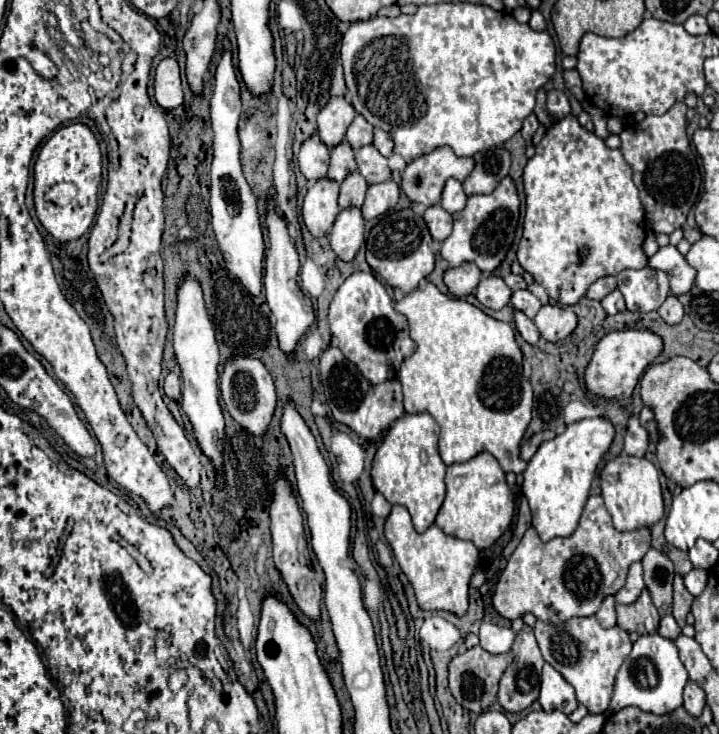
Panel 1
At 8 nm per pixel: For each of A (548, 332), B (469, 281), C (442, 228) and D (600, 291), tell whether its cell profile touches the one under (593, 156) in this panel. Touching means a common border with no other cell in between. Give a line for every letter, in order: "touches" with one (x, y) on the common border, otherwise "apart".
A: touches (560, 304)
B: apart
C: apart
D: touches (597, 279)

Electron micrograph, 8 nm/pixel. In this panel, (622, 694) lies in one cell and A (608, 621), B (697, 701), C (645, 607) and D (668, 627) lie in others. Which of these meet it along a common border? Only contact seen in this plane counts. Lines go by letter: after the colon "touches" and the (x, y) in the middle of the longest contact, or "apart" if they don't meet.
A: apart
B: touches (682, 693)
C: touches (647, 633)
D: touches (664, 637)

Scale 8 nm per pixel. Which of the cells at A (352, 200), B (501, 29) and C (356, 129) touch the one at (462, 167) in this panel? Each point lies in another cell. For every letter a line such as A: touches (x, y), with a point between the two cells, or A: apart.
A: apart
B: touches (440, 147)
C: apart

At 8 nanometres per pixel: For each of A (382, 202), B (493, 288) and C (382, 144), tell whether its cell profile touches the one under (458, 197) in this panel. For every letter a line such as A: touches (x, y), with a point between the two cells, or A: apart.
A: apart
B: apart
C: apart

